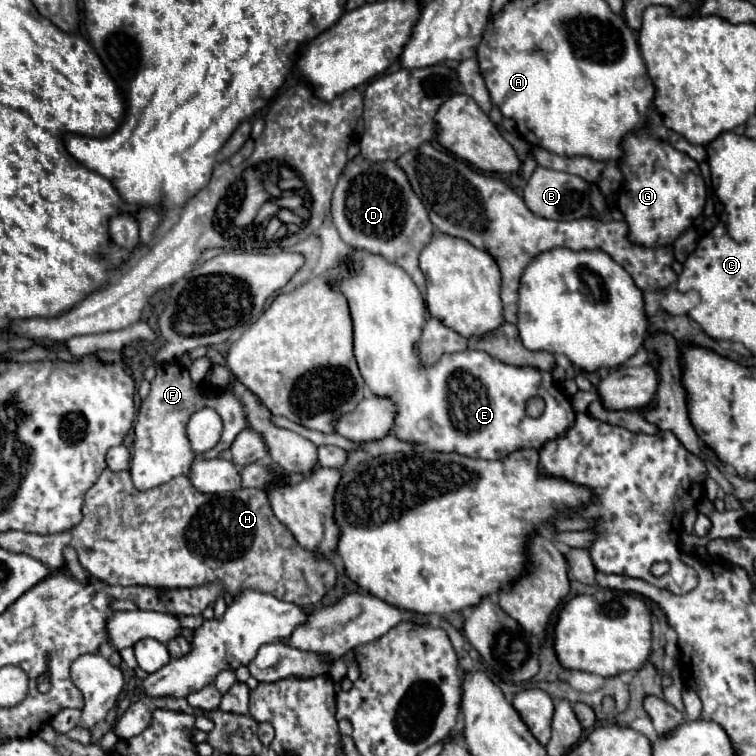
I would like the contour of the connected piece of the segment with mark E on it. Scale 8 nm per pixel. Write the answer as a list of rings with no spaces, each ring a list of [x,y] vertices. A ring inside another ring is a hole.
[[[360,249],[348,255],[346,261],[352,261],[358,269],[352,271],[348,279],[336,283],[336,289],[340,289],[346,295],[350,305],[350,315],[354,321],[354,355],[370,391],[376,397],[386,397],[396,405],[392,433],[398,439],[422,445],[424,449],[438,453],[456,451],[472,459],[502,459],[516,449],[524,449],[524,447],[540,449],[544,443],[564,437],[566,431],[574,425],[576,411],[568,395],[556,389],[552,375],[546,371],[538,371],[532,367],[504,365],[484,351],[470,351],[470,349],[462,353],[446,355],[446,359],[440,359],[428,371],[420,363],[416,351],[416,343],[420,339],[426,319],[426,303],[418,287],[414,285],[412,277],[408,277],[404,269],[386,261],[384,257]],[[534,395],[546,401],[546,409],[540,417],[528,417],[524,411],[526,401]]]

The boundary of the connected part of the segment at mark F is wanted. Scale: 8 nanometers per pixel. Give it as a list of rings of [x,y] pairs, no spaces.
[[[154,363],[154,365],[158,369],[158,373],[156,373],[156,379],[152,381],[150,395],[140,405],[138,421],[134,427],[136,439],[134,439],[134,457],[130,463],[130,475],[132,475],[134,487],[138,491],[152,489],[156,485],[170,481],[176,475],[190,473],[190,465],[196,459],[196,455],[190,449],[190,441],[186,437],[186,423],[194,411],[212,407],[218,411],[218,415],[224,421],[224,433],[222,433],[220,443],[212,451],[206,451],[202,455],[202,459],[214,459],[222,451],[230,449],[236,435],[244,427],[248,427],[244,405],[232,391],[232,387],[226,387],[222,391],[206,391],[204,385],[198,385],[190,379],[188,369],[184,365],[180,365],[180,363],[164,363],[164,365]]]

